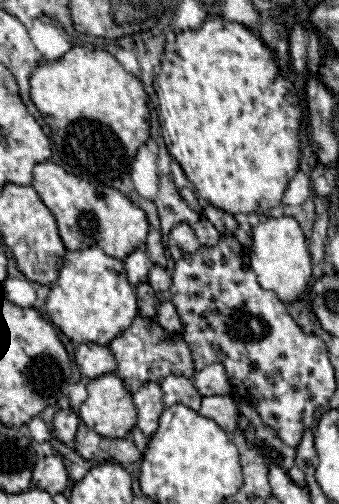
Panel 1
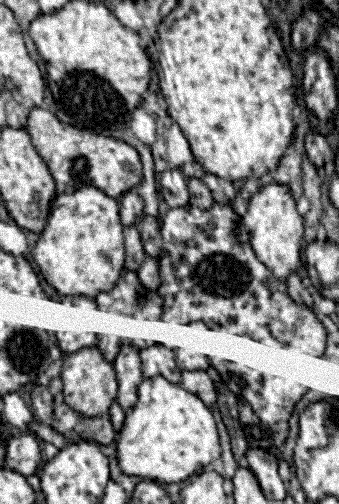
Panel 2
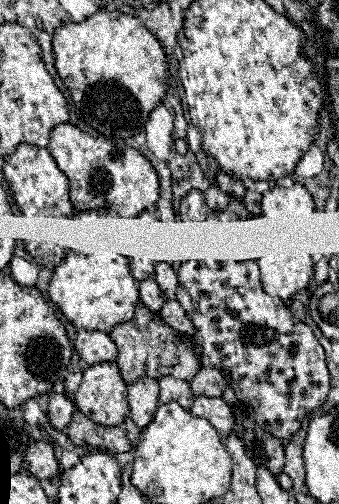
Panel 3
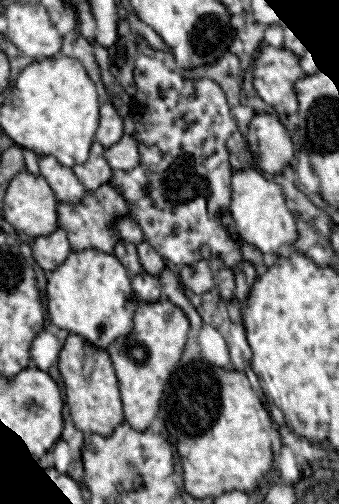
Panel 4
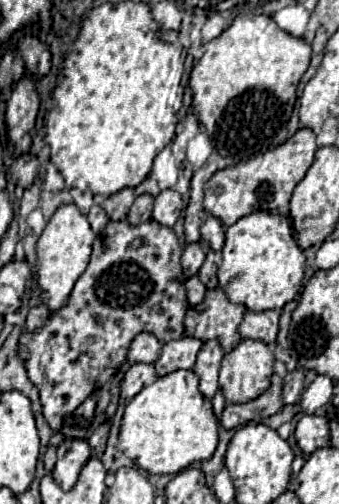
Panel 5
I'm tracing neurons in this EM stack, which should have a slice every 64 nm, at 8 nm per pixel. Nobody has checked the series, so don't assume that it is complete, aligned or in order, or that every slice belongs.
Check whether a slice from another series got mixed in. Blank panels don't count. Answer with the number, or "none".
none

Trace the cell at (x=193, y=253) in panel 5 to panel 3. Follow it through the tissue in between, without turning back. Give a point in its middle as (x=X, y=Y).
(x=166, y=280)

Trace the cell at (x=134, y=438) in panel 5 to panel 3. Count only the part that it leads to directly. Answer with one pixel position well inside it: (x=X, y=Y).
(x=182, y=463)

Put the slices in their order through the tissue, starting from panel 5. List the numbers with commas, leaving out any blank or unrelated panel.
5, 2, 4, 1, 3

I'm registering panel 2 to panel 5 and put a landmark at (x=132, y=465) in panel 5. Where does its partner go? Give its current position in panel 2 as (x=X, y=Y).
(x=205, y=470)

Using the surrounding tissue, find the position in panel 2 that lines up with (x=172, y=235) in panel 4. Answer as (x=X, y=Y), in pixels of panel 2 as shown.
(x=181, y=239)

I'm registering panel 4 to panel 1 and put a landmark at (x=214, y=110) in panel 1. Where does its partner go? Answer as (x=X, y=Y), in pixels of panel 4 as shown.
(x=316, y=371)

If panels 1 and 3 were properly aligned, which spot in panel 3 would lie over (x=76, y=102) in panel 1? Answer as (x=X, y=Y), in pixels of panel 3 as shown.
(x=97, y=67)

